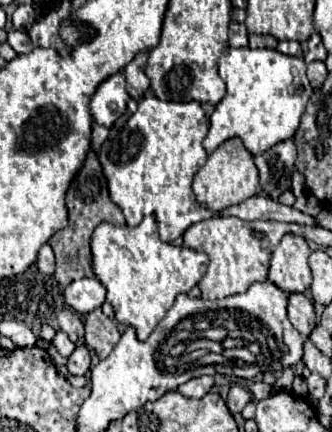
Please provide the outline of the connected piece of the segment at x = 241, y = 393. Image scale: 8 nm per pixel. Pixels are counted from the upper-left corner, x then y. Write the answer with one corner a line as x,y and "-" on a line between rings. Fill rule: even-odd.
232,385
232,387
230,387
230,393
228,393
228,409
230,409
230,413
240,413
242,407
244,407
250,399
252,399
252,397
250,397
250,393
248,393
244,387

